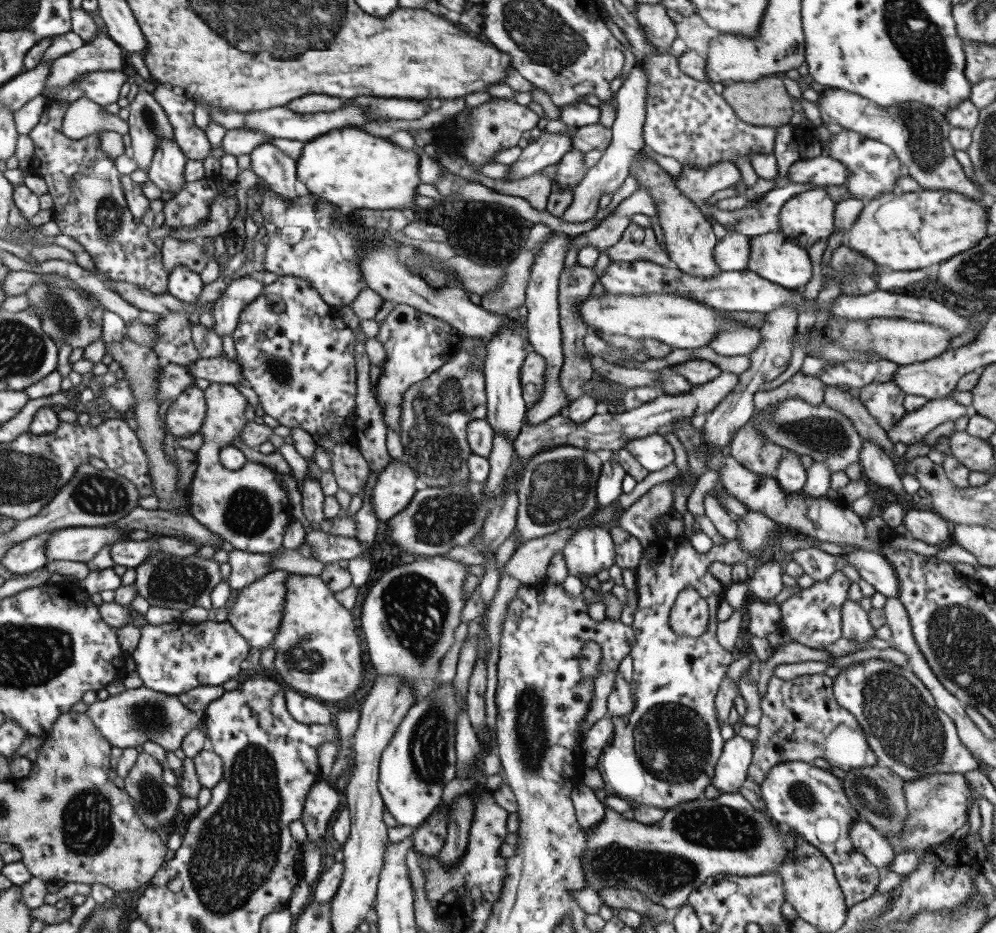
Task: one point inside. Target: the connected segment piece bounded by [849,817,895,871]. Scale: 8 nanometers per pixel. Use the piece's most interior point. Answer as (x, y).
(878, 851)

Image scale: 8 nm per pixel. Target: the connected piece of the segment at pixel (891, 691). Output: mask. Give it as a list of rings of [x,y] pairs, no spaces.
[[[868,659],[841,667],[834,676],[831,686],[835,703],[849,711],[862,728],[869,748],[874,752],[878,763],[891,769],[904,781],[919,778],[924,774],[957,773],[977,769],[978,762],[959,740],[954,722],[942,710],[937,708],[931,694],[909,672],[883,659]]]

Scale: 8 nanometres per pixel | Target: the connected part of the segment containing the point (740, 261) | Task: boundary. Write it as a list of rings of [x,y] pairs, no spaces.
[[[731,233],[724,235],[713,247],[713,260],[721,271],[740,271],[746,268],[751,236]]]

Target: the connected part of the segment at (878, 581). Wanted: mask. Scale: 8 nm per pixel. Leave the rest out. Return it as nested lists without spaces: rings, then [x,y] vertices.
[[[849,550],[838,558],[855,568],[859,577],[869,583],[875,592],[886,598],[899,598],[899,583],[895,570],[881,552]]]

